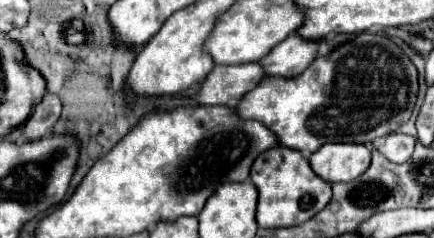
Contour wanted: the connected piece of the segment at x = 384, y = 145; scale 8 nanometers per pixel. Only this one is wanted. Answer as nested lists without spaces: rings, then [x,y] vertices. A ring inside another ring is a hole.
[[[392,133],[388,137],[384,137],[378,143],[378,151],[392,163],[404,163],[410,159],[412,151],[414,151],[414,137],[408,137],[404,133]]]

